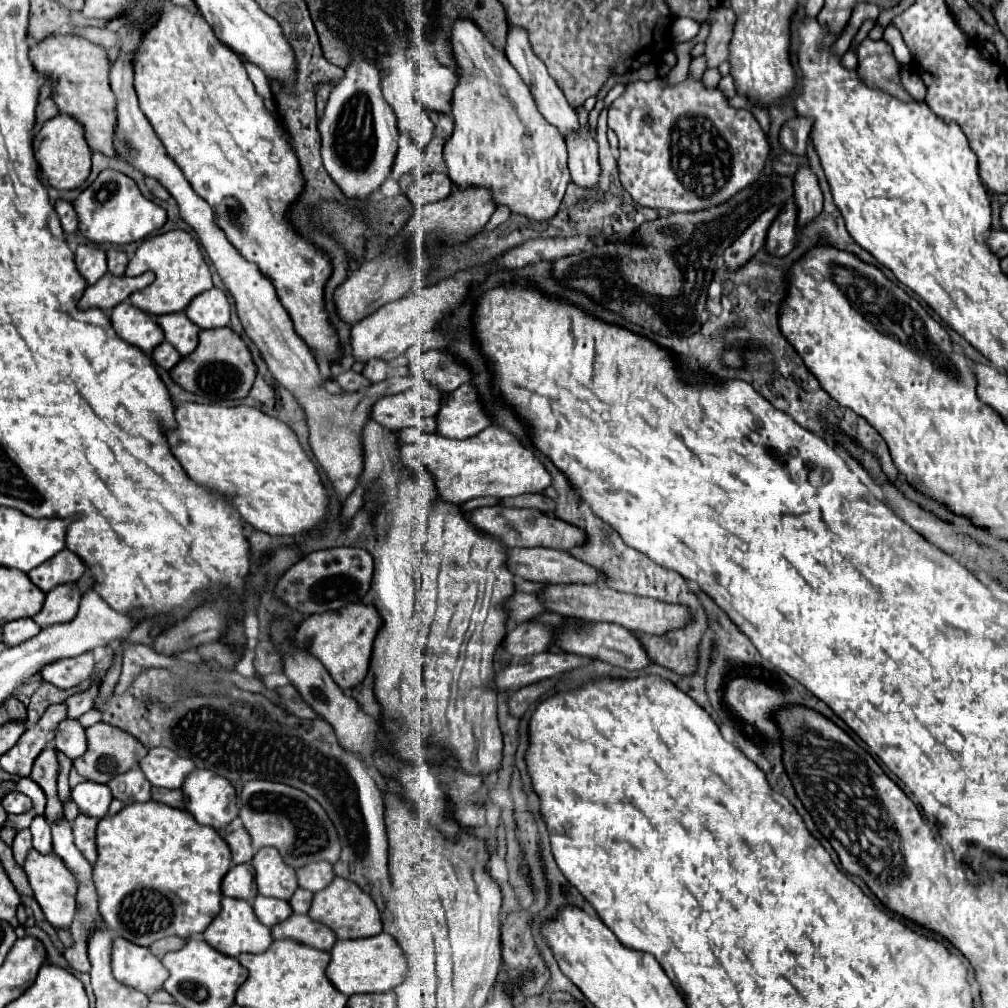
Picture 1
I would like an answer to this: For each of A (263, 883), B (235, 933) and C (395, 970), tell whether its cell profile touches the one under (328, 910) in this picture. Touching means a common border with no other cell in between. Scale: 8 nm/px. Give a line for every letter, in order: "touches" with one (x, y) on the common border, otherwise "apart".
A: apart
B: apart
C: touches (359, 938)

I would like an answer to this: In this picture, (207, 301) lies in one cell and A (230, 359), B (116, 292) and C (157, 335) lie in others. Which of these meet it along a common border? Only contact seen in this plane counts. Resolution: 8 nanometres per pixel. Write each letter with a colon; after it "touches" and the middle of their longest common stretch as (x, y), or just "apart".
A: touches (214, 327)
B: apart
C: apart

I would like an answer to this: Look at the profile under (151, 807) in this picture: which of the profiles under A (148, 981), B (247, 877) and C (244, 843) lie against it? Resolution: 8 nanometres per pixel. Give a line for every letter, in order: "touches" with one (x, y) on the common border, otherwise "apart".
A: touches (131, 941)
B: touches (221, 880)
C: touches (228, 848)

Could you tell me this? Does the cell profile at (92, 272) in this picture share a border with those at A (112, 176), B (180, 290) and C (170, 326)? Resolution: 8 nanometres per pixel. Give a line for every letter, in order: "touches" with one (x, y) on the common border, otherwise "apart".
A: touches (96, 243)
B: apart
C: apart

